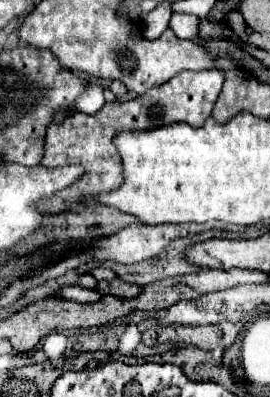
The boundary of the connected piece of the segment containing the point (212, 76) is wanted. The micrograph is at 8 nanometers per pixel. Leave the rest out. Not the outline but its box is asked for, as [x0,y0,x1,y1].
[42,68,224,202]

